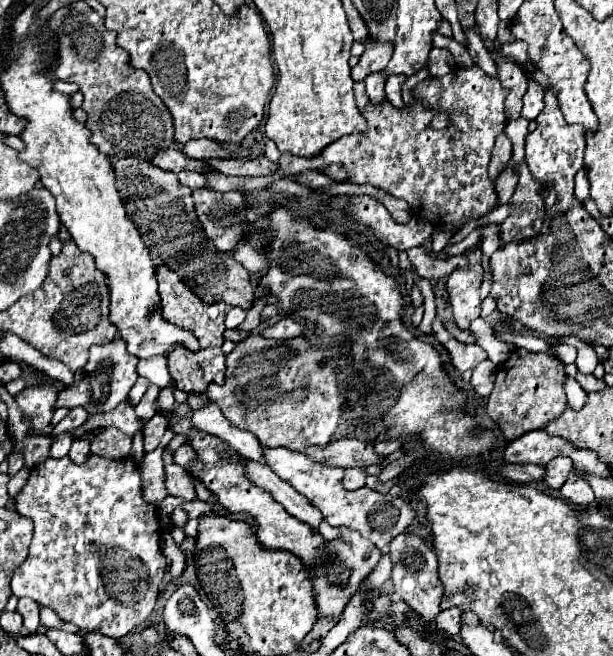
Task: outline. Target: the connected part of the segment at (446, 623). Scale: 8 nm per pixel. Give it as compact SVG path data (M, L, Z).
M449 608L449 610L439 612L439 616L435 618L435 626L441 632L457 636L459 628L461 628L461 610L459 608Z

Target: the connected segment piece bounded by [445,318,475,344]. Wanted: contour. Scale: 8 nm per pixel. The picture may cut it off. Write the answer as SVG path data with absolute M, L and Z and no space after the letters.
M453 318L445 320L445 328L451 334L451 336L464 344L475 343L475 338L470 331L462 331L455 325L456 323Z

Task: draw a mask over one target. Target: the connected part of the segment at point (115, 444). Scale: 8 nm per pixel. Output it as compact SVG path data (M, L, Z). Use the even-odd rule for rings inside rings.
M107 428L107 430L99 432L95 438L91 438L91 454L103 456L109 460L129 458L131 444L133 444L133 438L129 434Z

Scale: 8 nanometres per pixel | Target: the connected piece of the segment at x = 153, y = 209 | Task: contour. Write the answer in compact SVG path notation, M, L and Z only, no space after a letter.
M119 158L113 160L113 168L117 174L119 192L123 194L127 216L141 232L141 238L149 248L149 256L155 262L165 264L169 270L177 272L177 276L207 304L225 302L229 306L251 310L255 294L249 274L233 256L219 252L213 240L205 236L201 224L197 222L191 196L193 190L179 184L175 172L157 170L145 160Z

